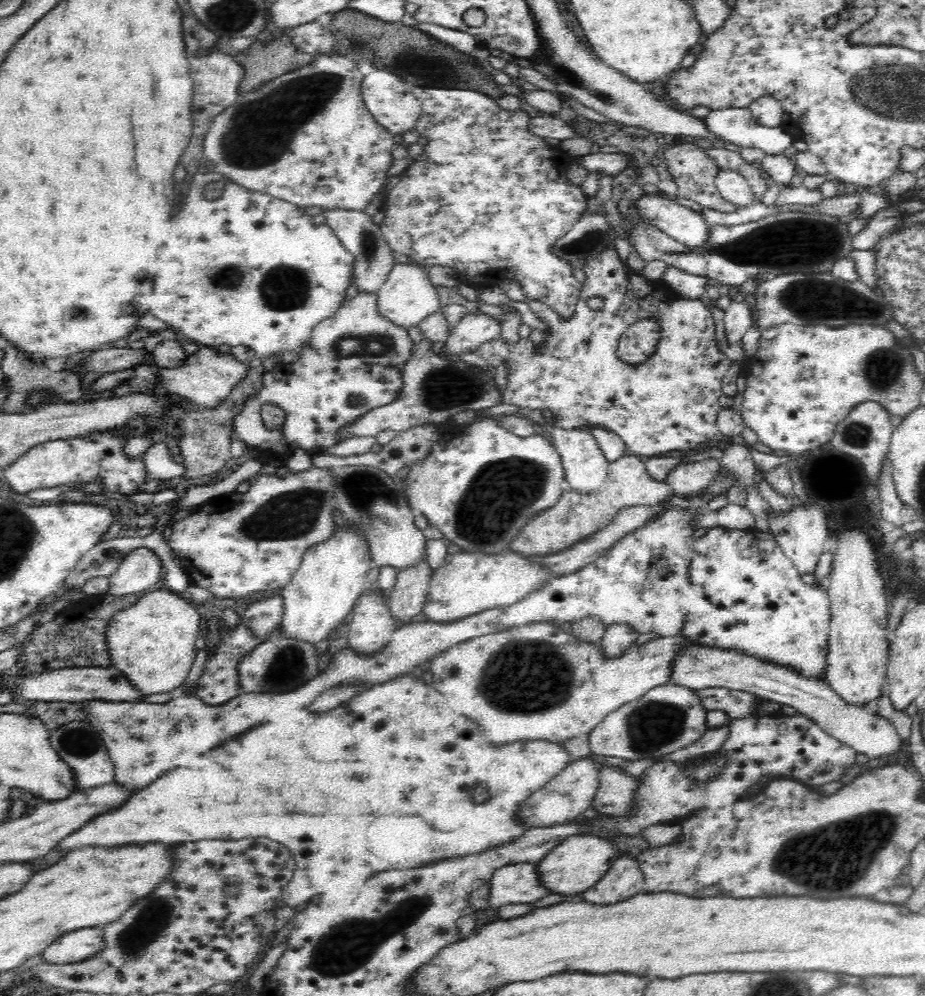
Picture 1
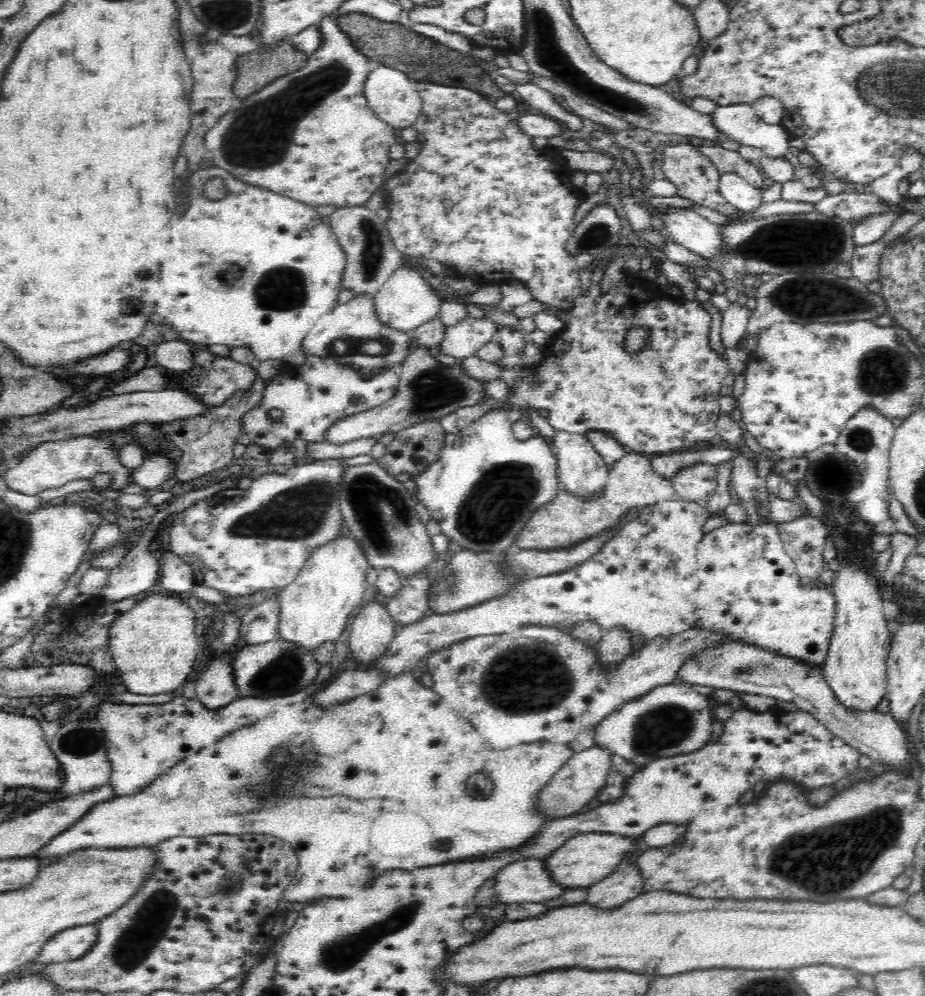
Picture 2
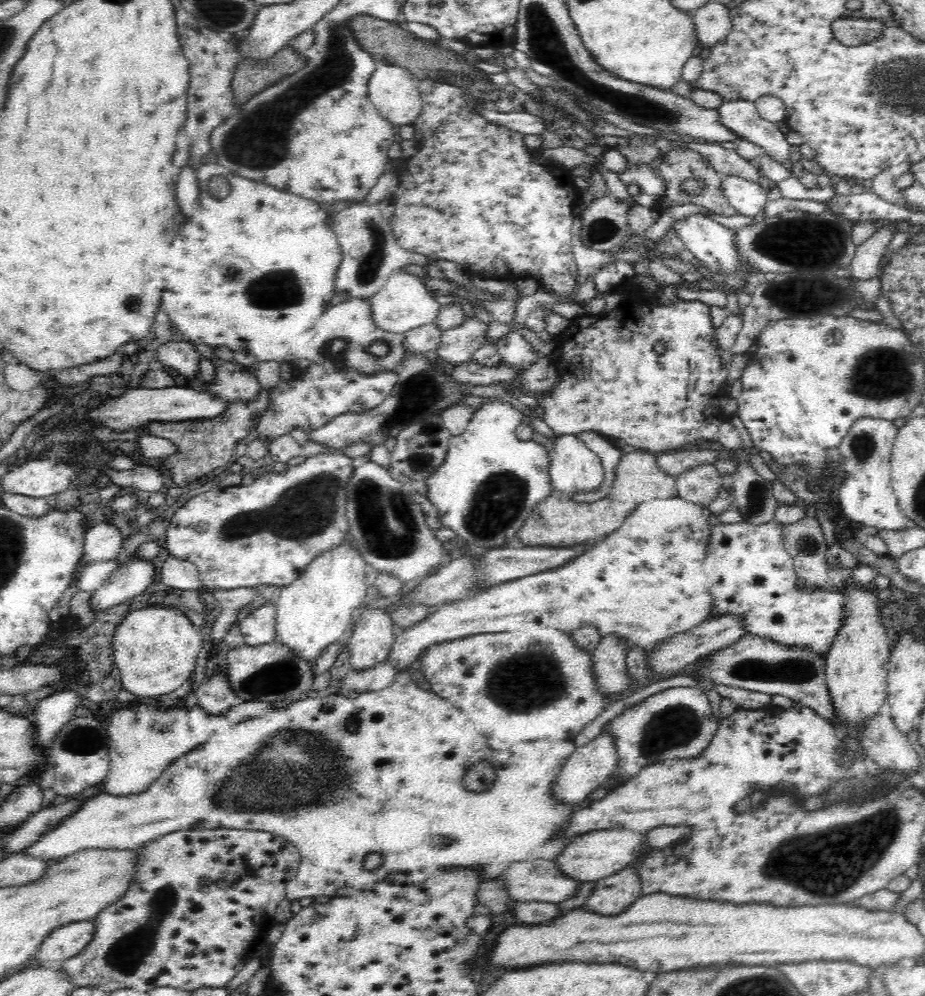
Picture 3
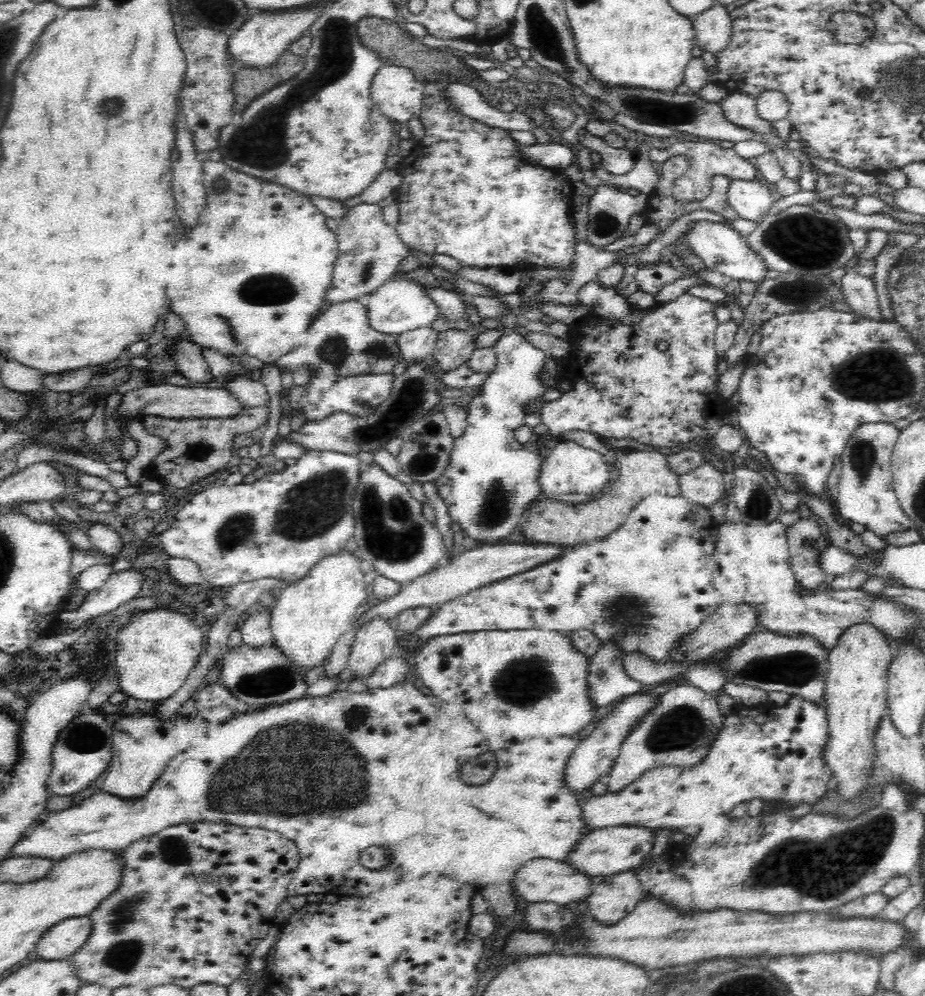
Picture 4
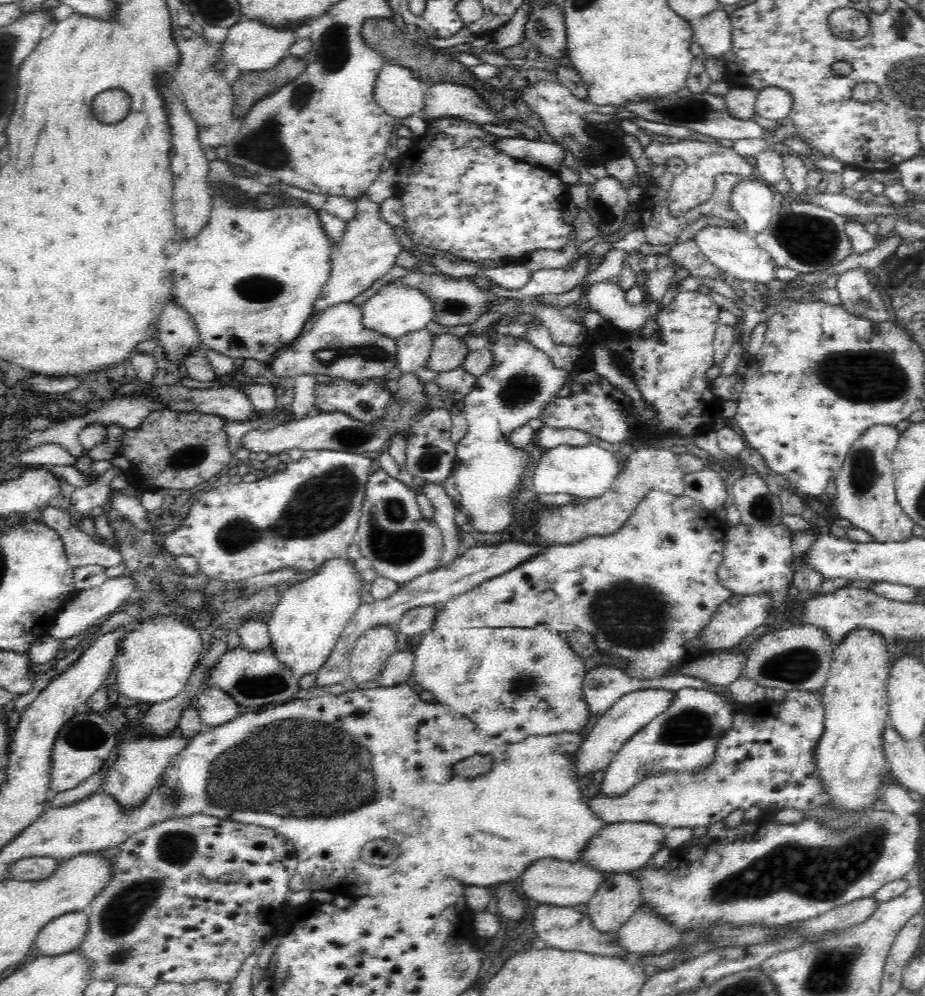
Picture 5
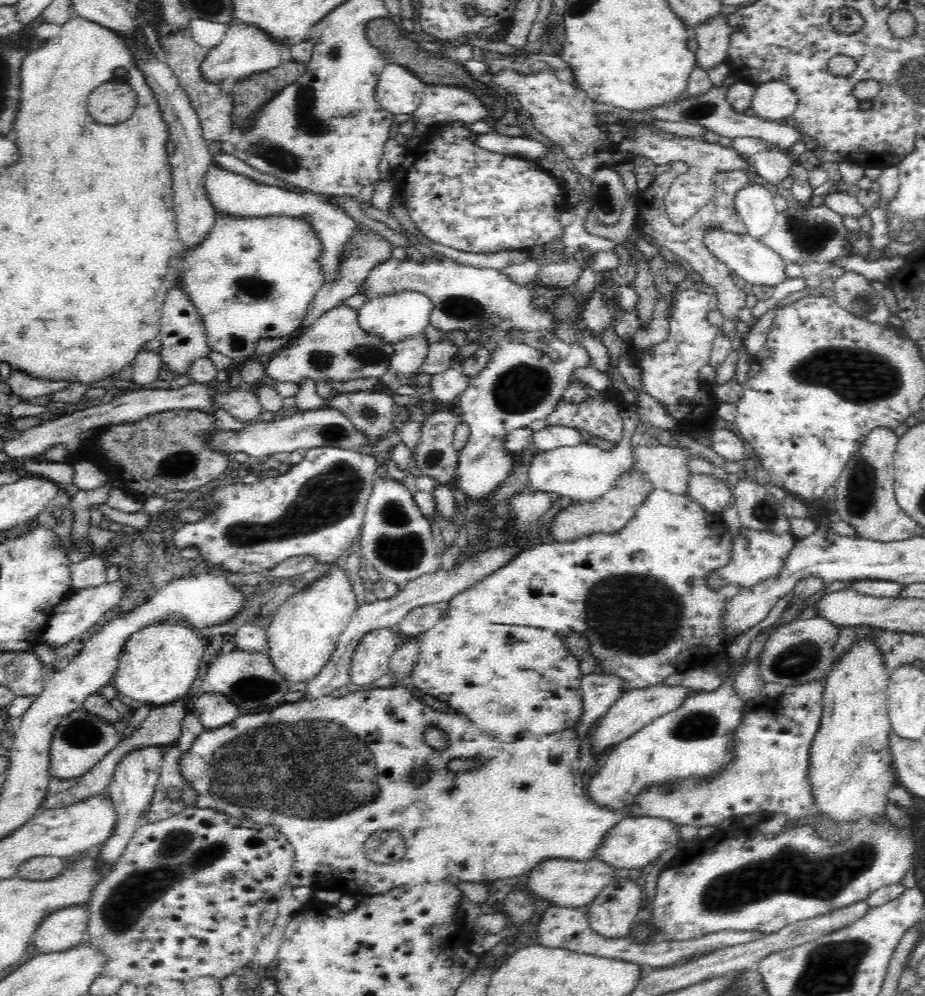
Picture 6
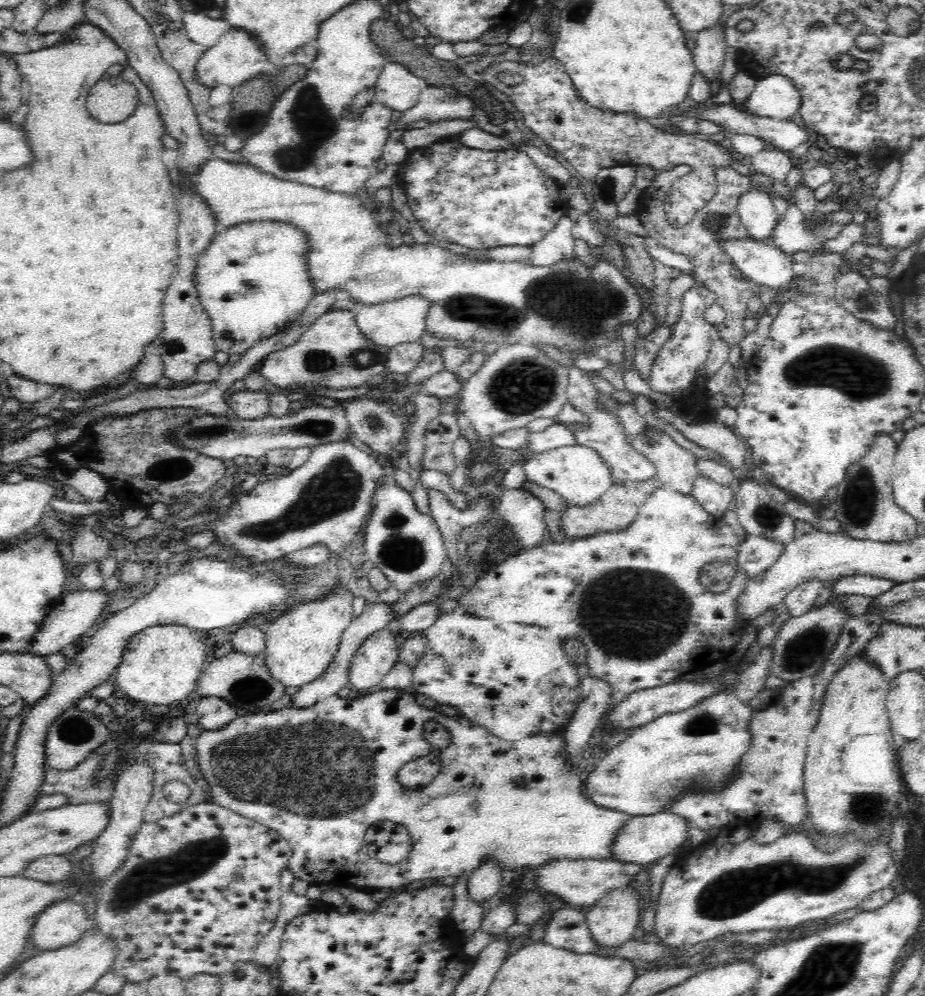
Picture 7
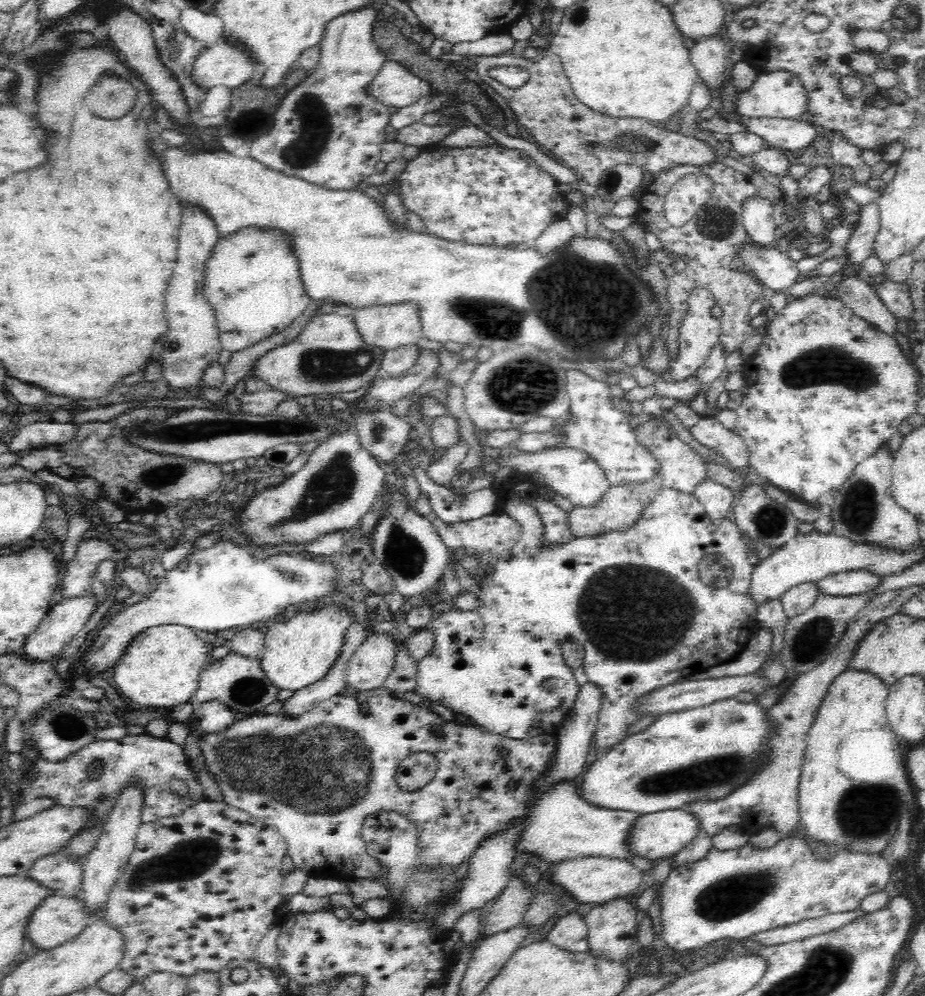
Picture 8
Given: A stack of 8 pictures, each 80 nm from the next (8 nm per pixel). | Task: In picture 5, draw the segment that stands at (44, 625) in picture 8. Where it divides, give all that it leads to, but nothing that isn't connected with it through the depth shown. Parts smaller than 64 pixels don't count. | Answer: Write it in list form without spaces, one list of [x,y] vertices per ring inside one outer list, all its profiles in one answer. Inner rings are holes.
[[[120,575],[108,579],[100,586],[80,591],[77,597],[70,601],[62,610],[57,612],[54,624],[49,628],[49,636],[54,638],[70,638],[78,635],[81,630],[88,629],[96,624],[104,615],[109,615],[123,606],[129,600],[130,594],[136,591],[135,582],[127,576]]]

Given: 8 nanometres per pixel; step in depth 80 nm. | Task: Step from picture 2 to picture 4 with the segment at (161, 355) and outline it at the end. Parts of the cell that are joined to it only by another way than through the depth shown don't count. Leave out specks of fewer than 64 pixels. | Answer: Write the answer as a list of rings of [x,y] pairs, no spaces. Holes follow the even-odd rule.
[[[192,340],[177,341],[171,350],[179,372],[193,383],[213,380],[203,352],[204,349]]]

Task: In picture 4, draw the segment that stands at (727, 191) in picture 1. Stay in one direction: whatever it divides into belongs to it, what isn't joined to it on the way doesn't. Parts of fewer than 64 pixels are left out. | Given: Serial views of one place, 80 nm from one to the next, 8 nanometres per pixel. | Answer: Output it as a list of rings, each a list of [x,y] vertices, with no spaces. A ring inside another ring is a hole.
[[[733,179],[728,186],[728,204],[739,218],[762,223],[773,205],[772,191],[755,179]]]

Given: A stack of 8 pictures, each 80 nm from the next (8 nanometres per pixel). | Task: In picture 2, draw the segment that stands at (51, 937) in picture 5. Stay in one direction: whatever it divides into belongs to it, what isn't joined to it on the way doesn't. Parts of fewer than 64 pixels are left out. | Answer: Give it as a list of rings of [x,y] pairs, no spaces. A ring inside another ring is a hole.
[[[83,924],[76,928],[66,928],[57,932],[36,956],[40,963],[59,963],[84,956],[98,942],[98,927],[95,924]]]

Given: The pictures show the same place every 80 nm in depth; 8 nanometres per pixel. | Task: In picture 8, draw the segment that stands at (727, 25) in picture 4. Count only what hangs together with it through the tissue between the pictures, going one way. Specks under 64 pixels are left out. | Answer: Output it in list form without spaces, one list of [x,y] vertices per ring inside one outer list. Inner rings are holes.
[[[704,36],[697,39],[694,47],[689,50],[689,56],[699,79],[708,90],[720,88],[722,80],[726,78],[726,65],[730,56],[724,39],[720,36]]]

